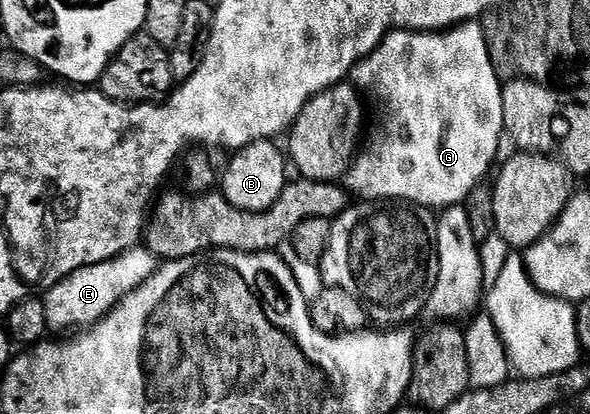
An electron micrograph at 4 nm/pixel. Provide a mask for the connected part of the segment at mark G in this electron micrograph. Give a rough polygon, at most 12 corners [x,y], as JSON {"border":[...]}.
{"border":[[483,24],[393,29],[347,188],[463,206],[506,137]]}

